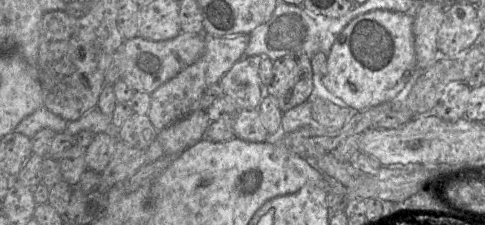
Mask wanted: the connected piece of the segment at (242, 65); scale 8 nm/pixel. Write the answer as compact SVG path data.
M244 56L220 79L225 95L231 97L240 109L258 109L266 93L259 78L262 56Z

